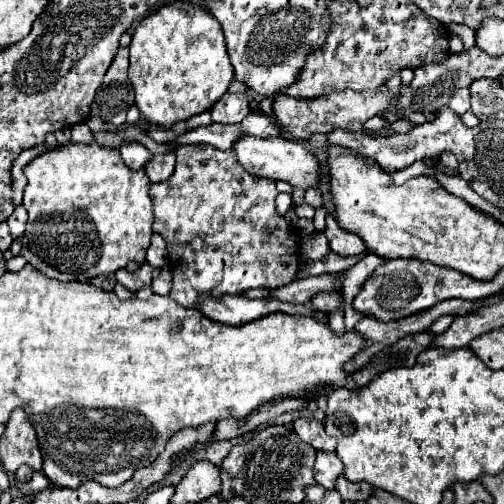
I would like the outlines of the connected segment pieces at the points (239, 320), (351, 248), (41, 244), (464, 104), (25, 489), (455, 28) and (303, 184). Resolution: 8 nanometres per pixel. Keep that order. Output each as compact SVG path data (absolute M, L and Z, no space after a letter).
M242 295L236 297L222 297L222 301L214 301L214 297L202 297L198 301L198 309L220 323L226 325L242 325L248 321L254 321L258 317L270 315L274 311L284 311L284 313L302 313L302 315L314 315L318 319L326 319L324 313L314 311L310 305L290 305L282 303L276 299L246 299Z
M332 215L326 217L326 229L324 229L328 241L330 241L330 251L338 255L358 255L366 251L366 245L362 245L362 239L356 237L354 233L346 233L340 229L336 219Z
M96 141L90 145L84 143L68 143L58 151L44 153L32 159L24 173L28 177L28 185L24 187L24 207L28 211L26 223L26 239L22 245L22 255L32 255L42 259L44 269L50 277L60 281L72 279L92 279L96 275L110 275L118 269L124 269L128 261L144 263L146 249L152 237L152 219L154 219L154 203L150 197L150 179L146 171L132 171L122 161L118 149L100 147Z
M458 89L458 91L454 93L454 97L450 99L448 107L454 109L458 115L466 113L466 111L470 109L470 91L468 91L468 89Z
M34 472L32 480L28 483L24 481L18 481L16 479L16 487L20 493L40 493L40 491L45 490L46 488L50 489L53 487L53 483L44 475L42 472Z
M446 25L446 29L454 35L458 35L466 49L470 49L470 45L474 45L474 31L470 27L466 27L466 25Z
M242 135L232 145L232 151L236 153L240 165L248 173L254 173L256 177L286 181L286 183L300 187L300 189L316 187L316 183L318 183L318 159L310 151L306 151L298 141L284 139L284 137L262 139L262 137L254 137L254 135Z

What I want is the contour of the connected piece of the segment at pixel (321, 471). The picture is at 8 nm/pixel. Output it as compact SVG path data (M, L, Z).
M318 451L316 453L316 463L314 463L314 477L316 481L326 487L326 489L334 489L336 479L344 475L344 465L338 459L336 453L326 453L326 451Z

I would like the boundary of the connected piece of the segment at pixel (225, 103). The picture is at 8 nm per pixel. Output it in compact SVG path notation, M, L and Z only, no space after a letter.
M224 93L214 107L210 109L214 123L240 123L246 115L250 115L248 97L244 93Z

